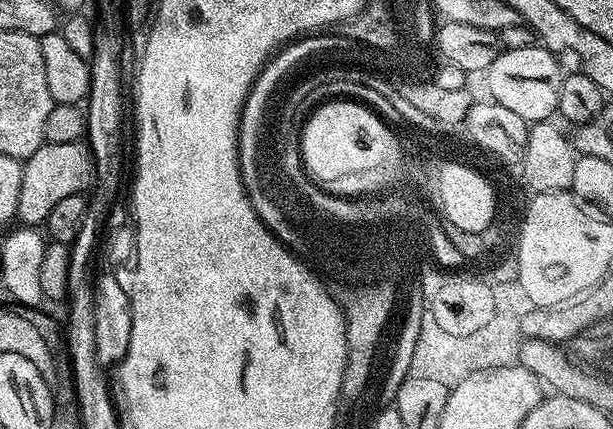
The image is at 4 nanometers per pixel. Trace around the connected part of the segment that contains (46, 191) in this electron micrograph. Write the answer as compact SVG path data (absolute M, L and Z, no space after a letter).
M45 142L30 158L23 160L22 189L18 197L16 213L24 225L40 225L47 220L50 209L58 201L71 195L89 190L93 182L92 152L83 142L50 143Z

